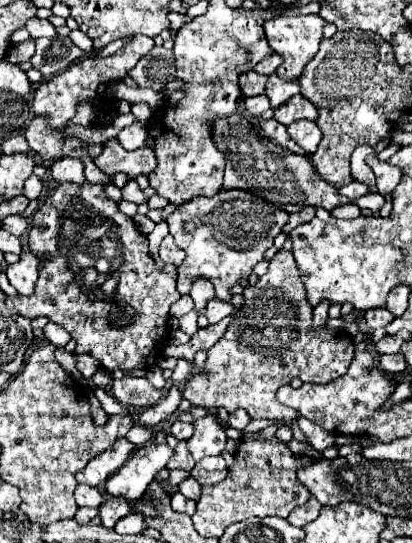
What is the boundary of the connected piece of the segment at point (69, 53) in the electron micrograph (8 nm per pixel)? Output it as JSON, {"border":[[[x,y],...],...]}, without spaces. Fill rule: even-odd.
{"border":[[[53,36],[53,38],[37,38],[37,50],[31,58],[35,70],[39,70],[45,78],[51,78],[63,70],[67,70],[75,60],[83,58],[85,52],[77,48],[69,36]]]}

